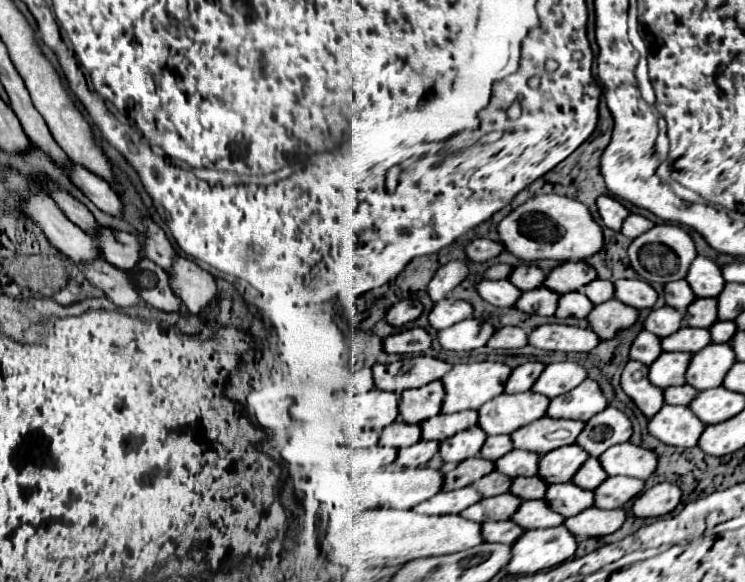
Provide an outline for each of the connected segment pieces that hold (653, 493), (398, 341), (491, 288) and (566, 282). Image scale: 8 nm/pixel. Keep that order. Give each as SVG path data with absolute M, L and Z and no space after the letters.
M662 482L652 486L650 490L642 492L636 496L632 512L638 518L658 518L664 516L668 512L672 512L680 500L680 488L670 484L670 482Z
M422 328L400 330L382 340L382 348L386 354L420 354L428 350L428 346L430 346L430 336Z
M482 280L478 286L476 286L478 294L482 300L486 300L488 304L492 306L498 306L498 308L508 308L512 306L518 296L522 294L514 284L510 284L508 280Z
M564 262L556 266L544 280L544 286L556 294L574 292L580 286L596 280L596 272L586 262Z

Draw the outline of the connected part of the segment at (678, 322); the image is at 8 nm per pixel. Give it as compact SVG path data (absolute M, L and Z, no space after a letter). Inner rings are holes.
M670 306L654 308L644 320L644 330L656 334L658 338L674 334L680 326L682 326L682 312Z

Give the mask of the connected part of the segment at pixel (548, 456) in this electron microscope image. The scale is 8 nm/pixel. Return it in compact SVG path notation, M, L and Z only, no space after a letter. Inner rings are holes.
M576 444L554 448L554 450L540 456L538 476L546 484L570 482L574 472L584 464L586 458L588 458L588 454L582 448L578 448Z

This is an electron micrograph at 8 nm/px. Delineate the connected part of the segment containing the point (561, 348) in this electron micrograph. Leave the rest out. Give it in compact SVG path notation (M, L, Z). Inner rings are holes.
M542 324L528 334L528 346L550 352L590 352L600 338L590 328L566 324Z

